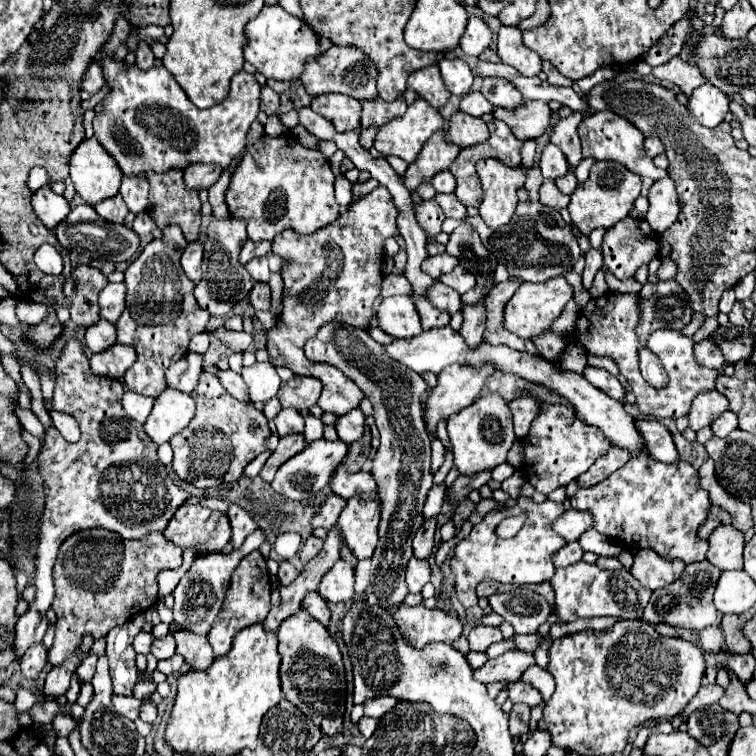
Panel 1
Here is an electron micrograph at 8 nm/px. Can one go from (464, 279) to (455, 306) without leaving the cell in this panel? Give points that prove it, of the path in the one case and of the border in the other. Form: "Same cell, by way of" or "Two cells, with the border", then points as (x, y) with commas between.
Two cells, with the border (439, 281), (443, 282), (443, 284), (446, 284), (448, 287), (454, 288), (461, 295)

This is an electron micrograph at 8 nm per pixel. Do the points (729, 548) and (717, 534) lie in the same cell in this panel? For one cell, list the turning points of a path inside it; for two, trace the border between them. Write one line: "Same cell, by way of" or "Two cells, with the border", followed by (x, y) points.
Same cell, by way of (723, 542)

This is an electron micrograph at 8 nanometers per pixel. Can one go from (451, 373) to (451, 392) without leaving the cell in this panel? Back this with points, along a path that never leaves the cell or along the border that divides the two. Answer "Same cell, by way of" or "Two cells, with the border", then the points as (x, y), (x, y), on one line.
Same cell, by way of (457, 381)

